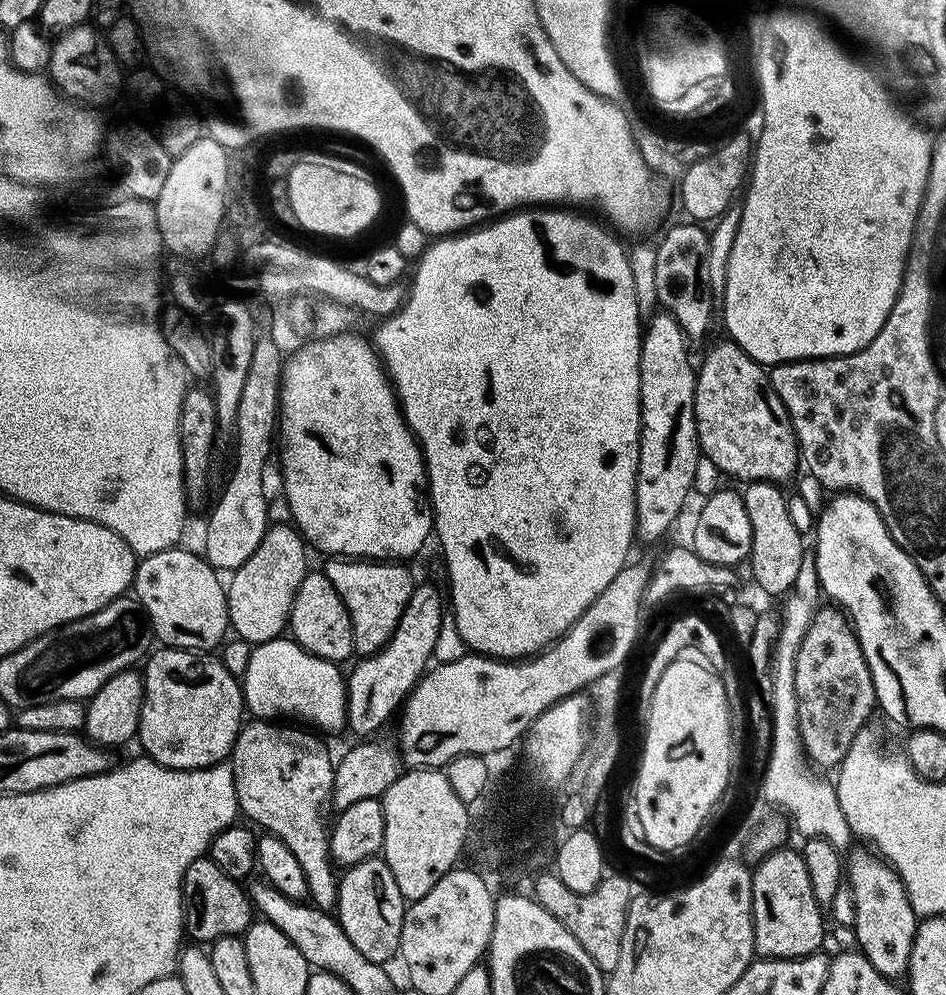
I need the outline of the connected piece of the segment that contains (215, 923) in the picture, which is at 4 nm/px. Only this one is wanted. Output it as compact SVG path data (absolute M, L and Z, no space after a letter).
M211 857L195 859L190 864L183 882L183 894L187 906L187 932L195 943L210 944L234 938L251 927L252 904L241 887L243 885Z

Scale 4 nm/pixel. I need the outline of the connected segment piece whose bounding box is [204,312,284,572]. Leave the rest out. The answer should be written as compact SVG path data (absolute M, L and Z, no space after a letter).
M266 313L255 321L254 334L255 342L252 350L252 361L248 376L242 389L242 396L238 404L236 432L234 437L234 454L236 460L232 470L232 476L224 486L216 506L210 516L208 526L206 528L206 551L204 557L211 567L218 572L235 572L246 562L250 555L258 548L262 538L270 527L270 519L268 520L268 502L266 500L266 490L264 488L264 472L266 470L266 462L270 454L270 448L274 446L274 435L278 422L279 411L279 393L280 393L280 376L283 372L284 356L280 351L272 337L272 317Z

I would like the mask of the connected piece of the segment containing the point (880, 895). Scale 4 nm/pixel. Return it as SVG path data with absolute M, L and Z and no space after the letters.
M856 848L846 858L846 880L855 906L853 929L856 943L879 971L894 979L903 979L917 909L908 896L899 871Z

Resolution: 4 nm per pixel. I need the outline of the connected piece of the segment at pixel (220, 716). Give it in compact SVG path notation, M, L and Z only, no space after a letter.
M167 646L159 649L145 661L146 697L138 742L153 763L171 769L211 768L223 763L231 755L244 724L241 681L211 653Z

